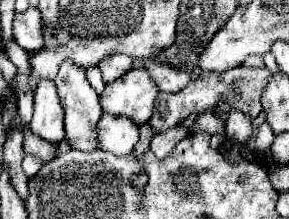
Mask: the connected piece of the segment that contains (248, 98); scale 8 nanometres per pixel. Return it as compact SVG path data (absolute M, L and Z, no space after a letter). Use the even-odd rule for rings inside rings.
M241 66L241 68L231 68L227 72L221 72L221 74L201 74L201 78L189 82L181 92L161 92L159 94L159 100L155 104L155 112L149 120L149 126L155 130L155 132L163 132L165 128L169 128L171 124L179 124L183 122L193 110L199 110L199 112L205 112L205 110L211 110L215 104L217 104L217 96L219 94L225 94L229 104L235 108L235 110L241 110L241 112L247 112L249 116L257 116L261 112L261 94L263 94L263 88L269 84L269 80L273 78L273 72L269 68L247 68L247 66Z

